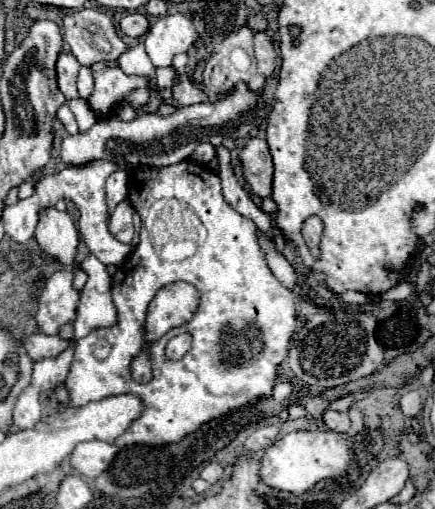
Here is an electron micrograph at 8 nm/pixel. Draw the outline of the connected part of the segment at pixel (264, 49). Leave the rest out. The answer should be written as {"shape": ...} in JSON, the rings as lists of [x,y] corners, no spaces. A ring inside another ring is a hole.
{"shape":[[[256,33],[254,37],[254,51],[256,51],[256,63],[258,63],[258,73],[266,79],[272,77],[276,69],[276,51],[266,33]]]}

